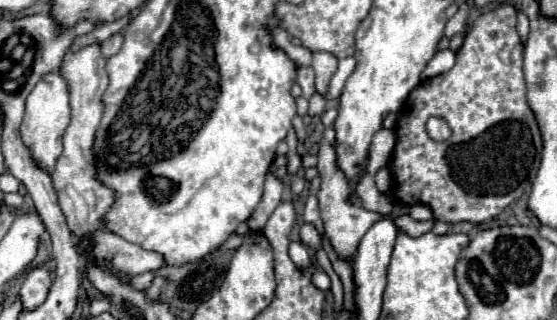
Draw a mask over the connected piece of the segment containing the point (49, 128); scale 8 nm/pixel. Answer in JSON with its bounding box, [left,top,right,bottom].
[20,71,70,173]

